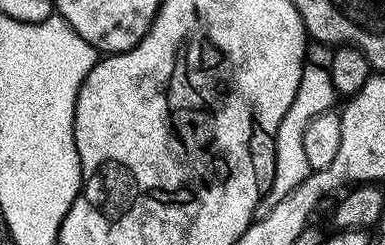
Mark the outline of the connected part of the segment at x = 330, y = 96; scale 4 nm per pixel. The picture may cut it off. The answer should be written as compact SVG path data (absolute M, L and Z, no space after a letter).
M305 64L302 79L299 80L298 91L295 92L294 102L290 103L290 108L286 115L282 117L278 131L273 136L274 141L274 183L272 185L272 199L279 200L286 196L305 180L311 173L309 159L306 157L305 149L305 129L313 119L322 113L329 112L335 105L338 94L333 87L333 81L325 66Z

